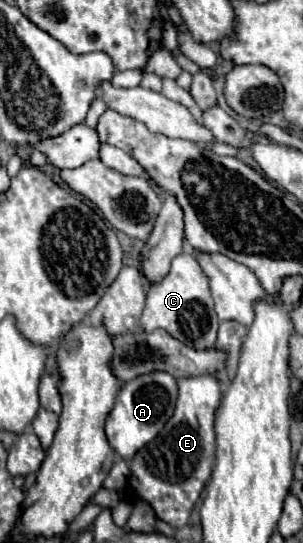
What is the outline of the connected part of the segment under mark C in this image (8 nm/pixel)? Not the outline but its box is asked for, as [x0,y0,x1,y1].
[139,254,219,350]

